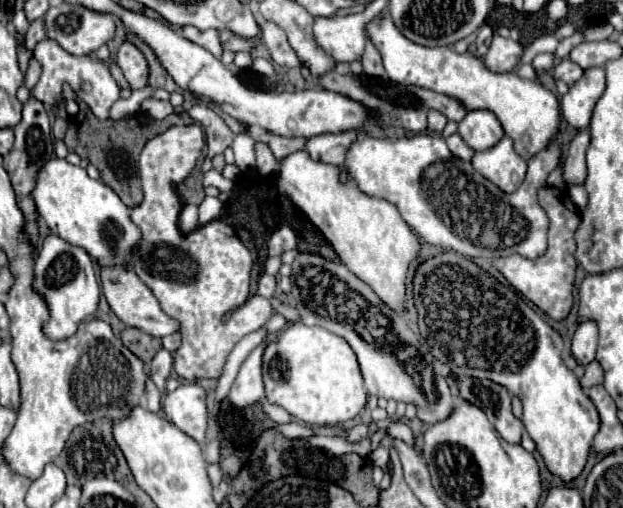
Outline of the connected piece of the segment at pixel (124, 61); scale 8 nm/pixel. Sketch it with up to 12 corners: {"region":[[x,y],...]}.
{"region":[[129,41],[117,53],[129,87],[143,89],[149,65]]}

